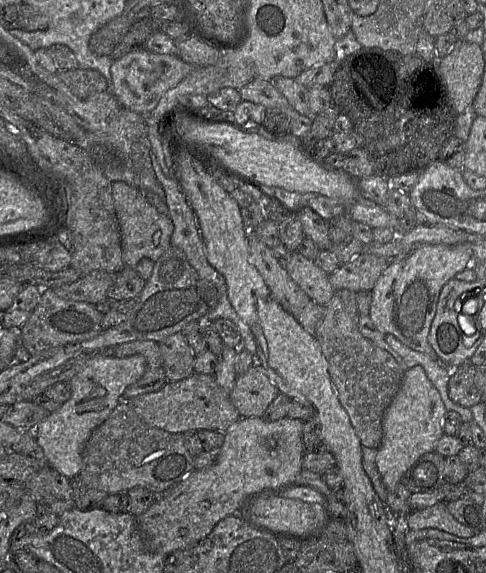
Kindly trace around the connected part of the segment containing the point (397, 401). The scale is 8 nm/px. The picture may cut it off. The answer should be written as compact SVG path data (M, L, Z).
M422 366L405 371L401 387L382 419L382 442L377 449L376 465L387 491L394 490L402 476L425 453L435 451L444 435L447 409L441 395Z

